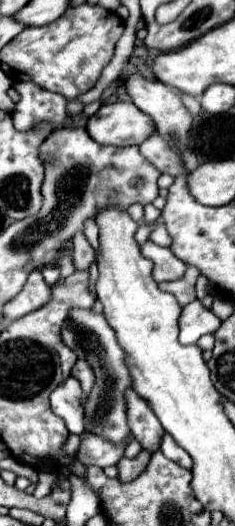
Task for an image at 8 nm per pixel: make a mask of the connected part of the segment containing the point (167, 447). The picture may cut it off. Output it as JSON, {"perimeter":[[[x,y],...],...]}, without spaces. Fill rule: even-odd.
{"perimeter":[[[163,435],[163,441],[161,441],[161,451],[163,451],[163,455],[165,457],[169,457],[171,461],[175,461],[175,463],[179,463],[181,467],[185,467],[185,469],[191,469],[191,465],[193,465],[193,461],[191,461],[191,457],[189,457],[189,453],[183,449],[183,447],[179,447],[177,443],[175,443],[175,439],[171,437],[171,435]]]}

